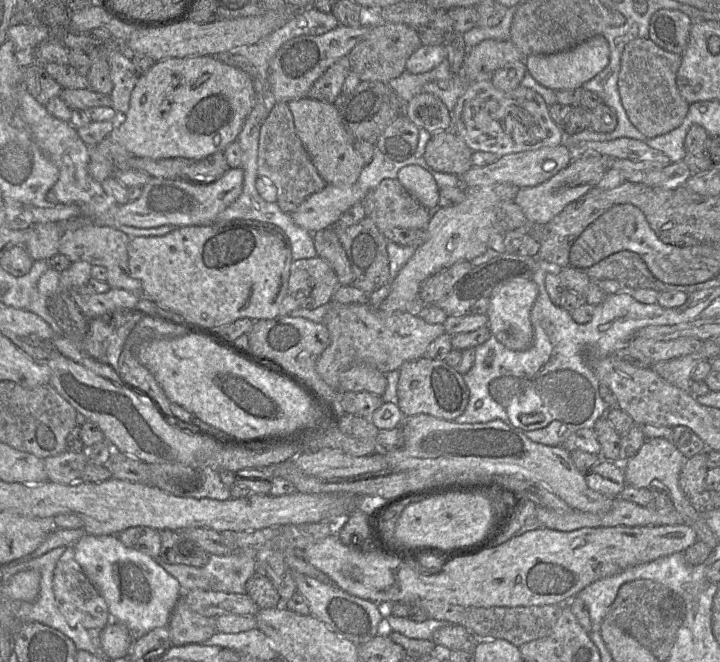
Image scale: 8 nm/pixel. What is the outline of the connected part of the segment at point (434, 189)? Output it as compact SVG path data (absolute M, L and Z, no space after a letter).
M408 165L398 172L397 180L423 206L439 207L439 186L434 177L418 165Z

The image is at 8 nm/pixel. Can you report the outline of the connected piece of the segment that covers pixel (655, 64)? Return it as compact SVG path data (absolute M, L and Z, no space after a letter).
M638 38L626 44L621 55L618 90L631 123L647 138L668 133L683 122L689 103L680 95L676 76L681 55L666 51L649 38Z

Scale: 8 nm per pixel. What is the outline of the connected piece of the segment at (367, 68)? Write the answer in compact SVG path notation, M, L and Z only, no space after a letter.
M402 23L375 24L368 35L364 37L347 55L350 70L355 72L361 81L381 81L388 83L399 77L406 70L406 61L421 46L417 29Z

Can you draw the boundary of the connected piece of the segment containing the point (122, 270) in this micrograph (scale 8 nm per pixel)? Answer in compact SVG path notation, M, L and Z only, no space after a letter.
M89 225L76 230L63 231L59 241L59 253L65 255L72 263L85 261L92 266L99 265L107 269L106 282L111 288L134 292L143 296L142 282L131 276L129 270L128 244L131 240L124 232L105 225Z

